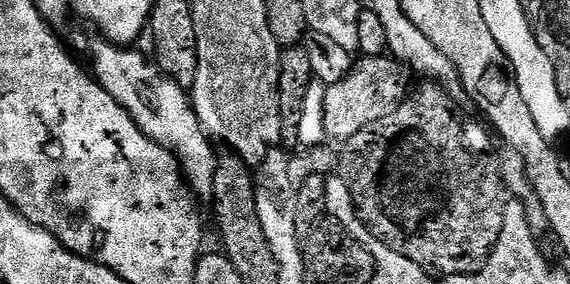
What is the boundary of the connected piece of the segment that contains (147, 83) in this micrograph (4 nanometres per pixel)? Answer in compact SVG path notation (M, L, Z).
M94 33L86 43L86 51L94 62L92 74L98 84L125 109L149 139L168 148L177 157L182 165L182 174L195 196L202 201L213 200L212 181L216 181L220 155L214 152L215 144L198 120L187 88L181 87L170 75L165 75L149 54L141 55L134 50L138 49L111 43L100 33Z

